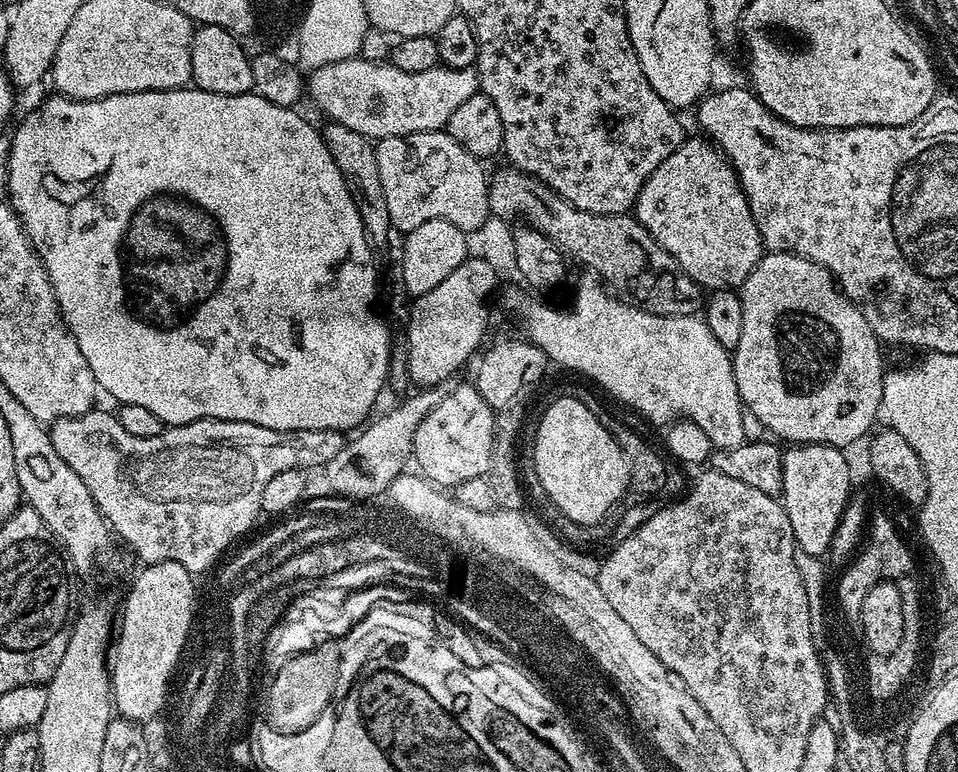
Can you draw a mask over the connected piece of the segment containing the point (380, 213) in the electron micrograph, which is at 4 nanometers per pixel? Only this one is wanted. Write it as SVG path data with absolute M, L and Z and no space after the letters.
M335 122L325 124L322 135L326 142L326 150L330 150L338 170L342 170L346 190L350 190L350 198L354 198L354 206L358 206L358 218L362 218L368 243L373 246L386 243L388 235L393 235L394 229L390 222L390 210L386 210L386 194L382 191L381 175L378 174L378 158L373 141L342 124Z

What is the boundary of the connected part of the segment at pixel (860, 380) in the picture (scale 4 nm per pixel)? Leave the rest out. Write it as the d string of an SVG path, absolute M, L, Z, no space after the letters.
M768 252L761 256L738 291L742 302L742 339L732 356L732 369L740 403L754 410L758 422L773 437L781 436L776 438L789 440L787 443L792 446L829 444L844 450L855 440L863 441L869 435L868 427L875 425L880 415L886 363L880 353L882 341L870 330L870 322L862 318L862 310L847 300L821 264L793 252Z

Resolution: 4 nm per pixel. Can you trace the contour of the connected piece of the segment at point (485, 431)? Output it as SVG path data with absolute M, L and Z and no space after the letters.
M475 383L460 384L453 387L422 418L418 430L414 434L412 453L414 464L424 471L423 479L444 490L455 489L462 482L470 482L470 478L484 476L492 467L492 442L496 428L494 409L478 394Z

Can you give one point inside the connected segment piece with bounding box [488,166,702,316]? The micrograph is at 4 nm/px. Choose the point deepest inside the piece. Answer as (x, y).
(620, 250)

